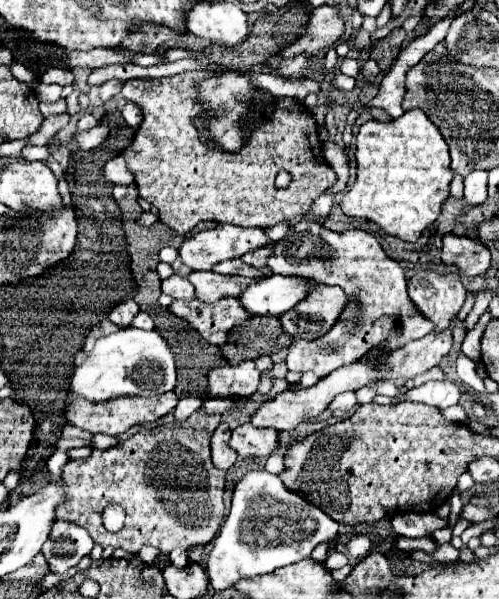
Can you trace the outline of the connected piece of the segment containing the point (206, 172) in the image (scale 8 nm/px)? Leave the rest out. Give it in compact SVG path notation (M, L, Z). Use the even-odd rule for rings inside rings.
M206 70L186 71L172 78L160 78L152 80L150 86L134 90L122 90L118 98L132 100L140 106L144 122L134 138L134 142L122 152L126 158L130 170L134 172L134 180L140 190L140 198L150 202L158 210L160 222L164 222L168 228L172 228L176 234L186 236L198 222L214 220L214 222L226 222L234 226L258 226L258 228L272 228L276 224L290 224L294 226L302 218L310 216L312 202L324 194L328 188L334 186L336 174L334 170L324 162L322 158L322 146L318 140L318 126L308 114L304 104L298 104L290 98L274 98L268 92L262 92L260 98L264 100L276 100L274 112L258 124L258 128L252 132L250 140L240 148L236 154L222 152L218 148L208 148L200 138L198 130L194 126L194 116L202 112L202 106L194 100L196 96L196 80L202 76L208 76ZM280 172L288 172L292 176L288 188L280 190L276 188L276 176Z

